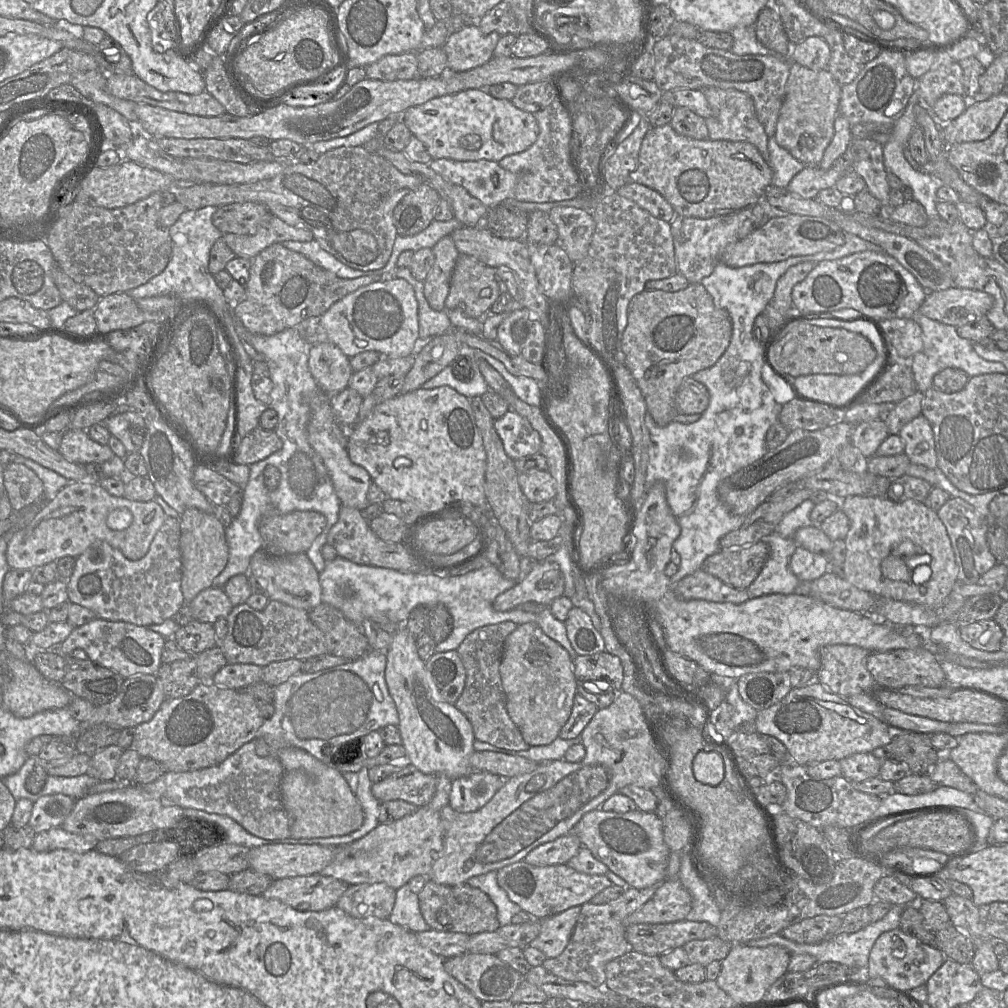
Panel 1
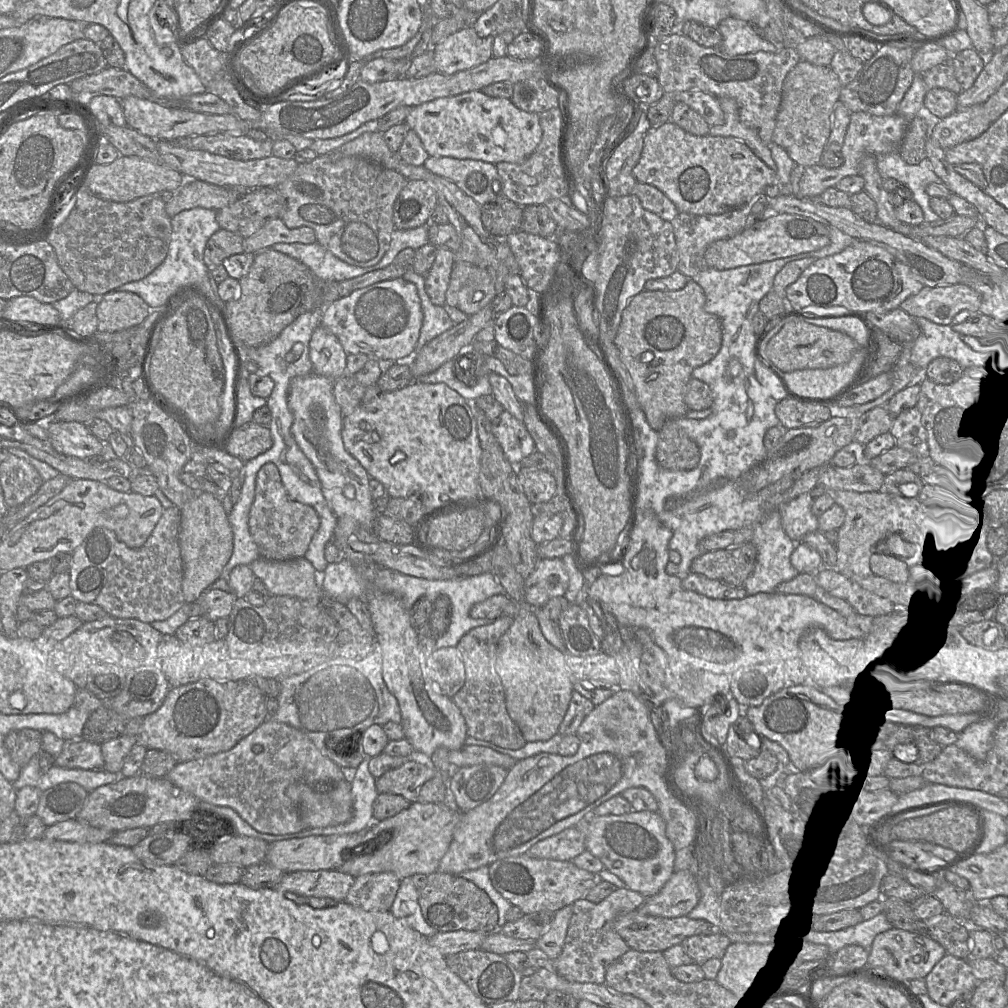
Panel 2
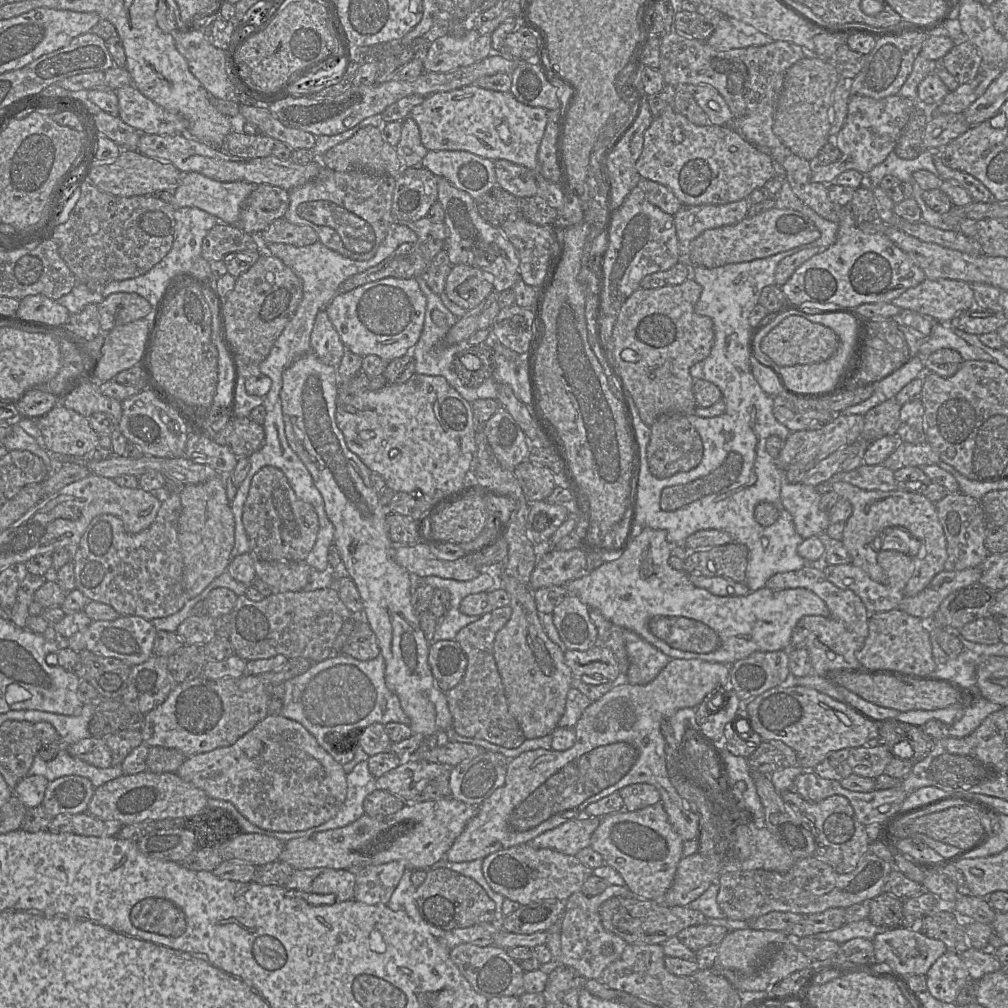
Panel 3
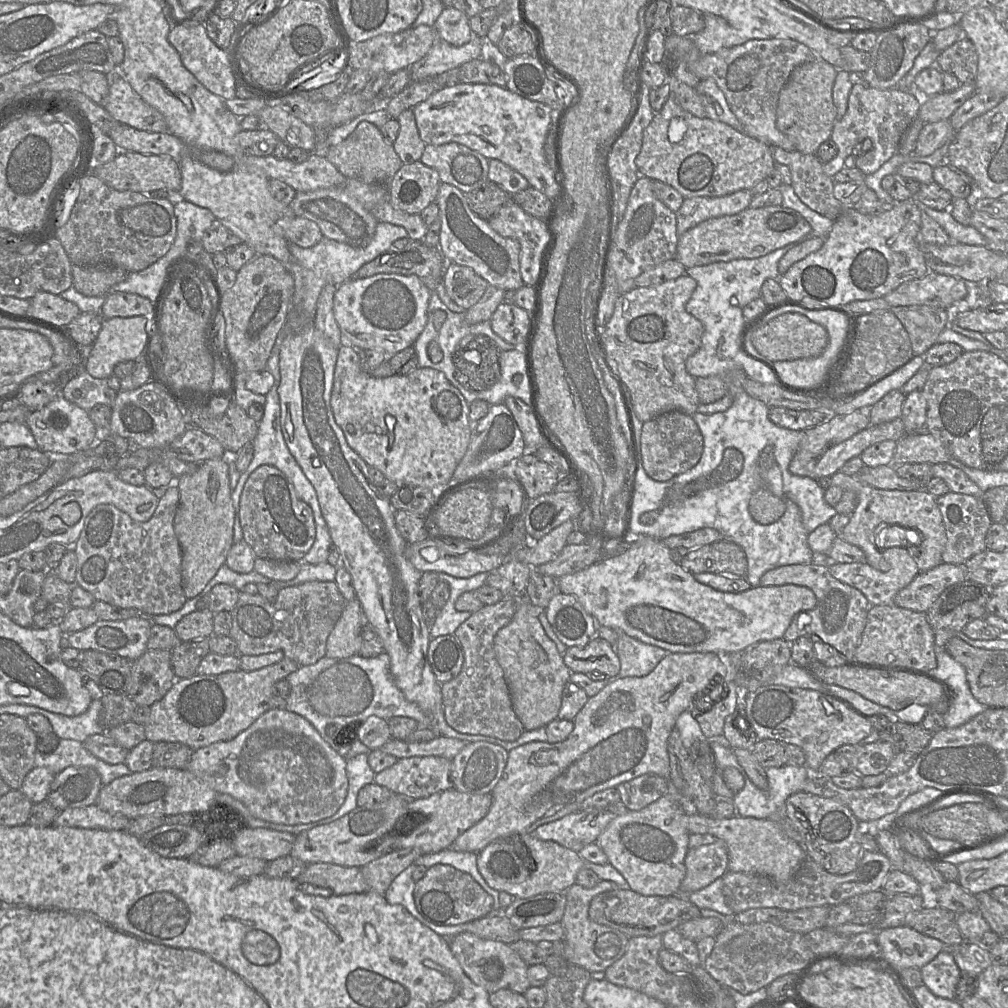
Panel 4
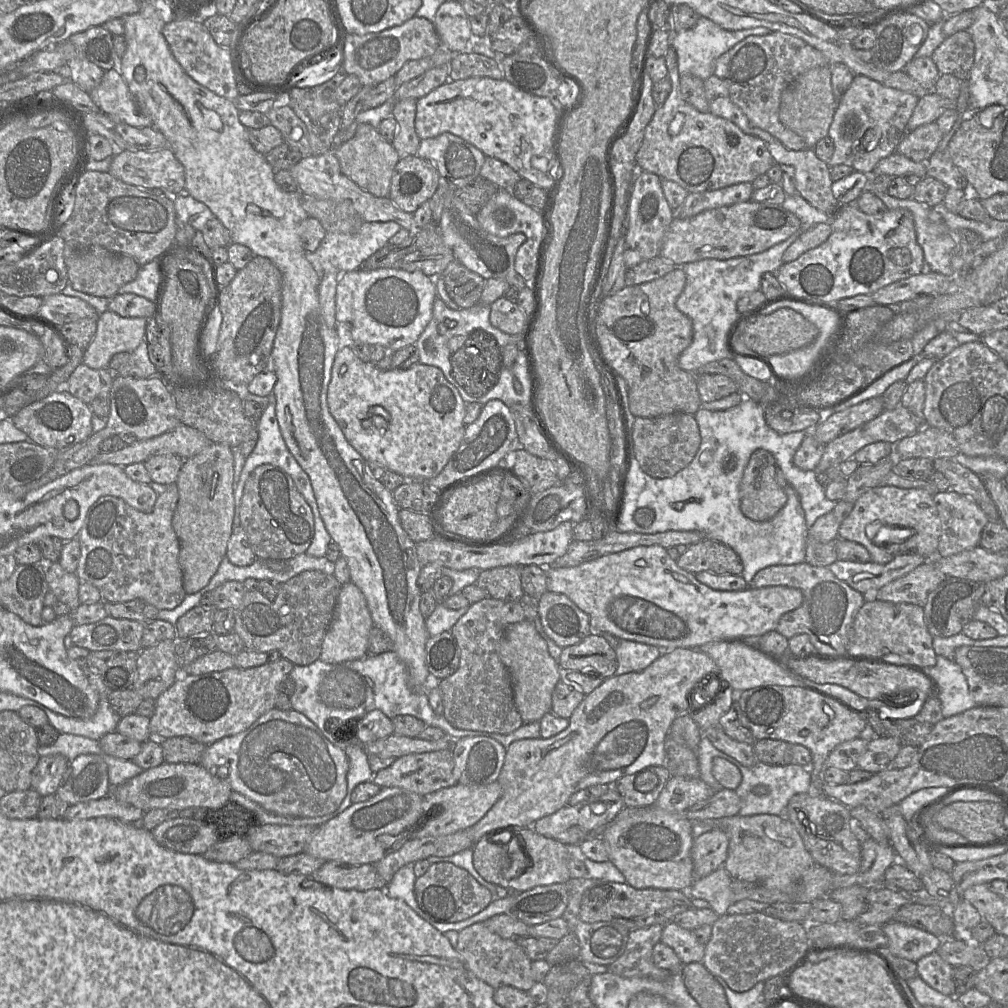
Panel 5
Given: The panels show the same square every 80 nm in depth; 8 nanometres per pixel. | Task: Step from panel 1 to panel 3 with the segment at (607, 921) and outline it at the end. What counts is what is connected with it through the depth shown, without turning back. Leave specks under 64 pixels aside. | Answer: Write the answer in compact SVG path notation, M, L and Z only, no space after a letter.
M609 884L599 895L586 896L582 891L573 893L566 901L560 920L561 952L558 959L560 964L572 967L587 980L600 980L604 969L617 960L628 943L620 936L603 927L599 915L601 904L609 898L634 897L635 895L625 886Z

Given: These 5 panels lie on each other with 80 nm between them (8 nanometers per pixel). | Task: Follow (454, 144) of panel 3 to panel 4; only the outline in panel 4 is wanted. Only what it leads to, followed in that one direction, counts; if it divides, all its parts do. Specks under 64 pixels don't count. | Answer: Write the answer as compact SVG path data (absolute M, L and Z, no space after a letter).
M457 82L435 91L426 100L415 105L413 112L420 138L425 144L441 145L455 142L477 151L487 159L497 159L520 173L530 186L547 196L552 207L555 205L558 199L558 185L553 177L553 169L544 156L543 146L557 112L553 112L545 104L521 97L507 87Z

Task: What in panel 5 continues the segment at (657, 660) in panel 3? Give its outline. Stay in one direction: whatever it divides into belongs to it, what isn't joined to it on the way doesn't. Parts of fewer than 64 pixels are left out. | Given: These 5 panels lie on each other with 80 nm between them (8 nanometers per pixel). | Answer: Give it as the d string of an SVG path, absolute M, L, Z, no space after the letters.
M620 639L619 645L615 648L617 656L615 674L640 672L654 662L662 654L662 651L654 645Z

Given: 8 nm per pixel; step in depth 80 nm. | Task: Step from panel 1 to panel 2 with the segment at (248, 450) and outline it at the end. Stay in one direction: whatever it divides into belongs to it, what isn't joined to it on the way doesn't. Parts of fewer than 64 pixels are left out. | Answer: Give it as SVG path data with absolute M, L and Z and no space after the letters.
M251 421L237 427L225 450L243 462L247 462L269 450L273 440L269 428Z

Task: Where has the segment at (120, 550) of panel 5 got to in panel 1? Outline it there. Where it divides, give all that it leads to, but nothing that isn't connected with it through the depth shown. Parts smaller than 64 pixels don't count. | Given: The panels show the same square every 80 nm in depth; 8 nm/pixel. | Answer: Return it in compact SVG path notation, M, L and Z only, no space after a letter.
M166 515L147 554L139 560L127 559L102 540L76 557L73 574L67 581L68 601L92 610L97 618L147 627L172 618L184 605L181 579L180 521Z

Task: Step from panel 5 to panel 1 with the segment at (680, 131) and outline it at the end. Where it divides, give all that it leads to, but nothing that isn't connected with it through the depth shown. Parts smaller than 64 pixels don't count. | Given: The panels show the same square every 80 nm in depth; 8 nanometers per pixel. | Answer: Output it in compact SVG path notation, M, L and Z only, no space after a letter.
M670 124L660 126L660 127L651 127L647 134L645 135L639 156L636 169L630 173L629 180L630 182L635 182L647 186L658 193L660 193L673 207L677 216L686 216L707 219L712 217L719 217L729 214L742 214L748 216L752 208L764 198L764 189L766 186L771 184L773 177L773 170L766 159L761 155L759 150L749 142L746 141L728 141L728 140L697 140L682 136L674 131Z

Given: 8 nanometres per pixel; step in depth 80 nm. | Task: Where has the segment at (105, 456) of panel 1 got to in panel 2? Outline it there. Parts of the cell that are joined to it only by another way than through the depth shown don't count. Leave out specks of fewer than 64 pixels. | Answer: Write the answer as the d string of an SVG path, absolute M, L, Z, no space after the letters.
M47 421L48 441L59 453L80 459L101 454L102 442L81 422Z

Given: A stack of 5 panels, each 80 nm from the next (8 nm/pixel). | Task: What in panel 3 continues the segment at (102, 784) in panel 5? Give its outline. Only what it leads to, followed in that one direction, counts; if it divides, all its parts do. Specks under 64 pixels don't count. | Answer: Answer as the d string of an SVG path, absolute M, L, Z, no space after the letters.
M63 776L49 783L42 806L53 817L59 814L84 813L94 790L90 780L85 777Z

